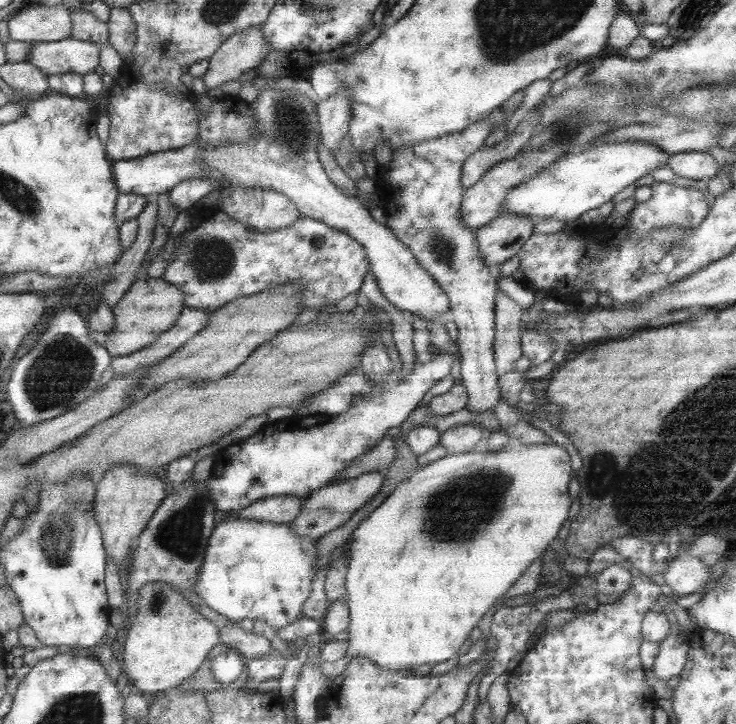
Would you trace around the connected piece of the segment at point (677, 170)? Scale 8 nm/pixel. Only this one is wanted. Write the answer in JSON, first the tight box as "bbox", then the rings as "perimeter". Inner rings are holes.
{"bbox":[668,151,720,180],"perimeter":[[[708,151],[669,155],[668,166],[676,176],[688,180],[712,180],[720,166]]]}

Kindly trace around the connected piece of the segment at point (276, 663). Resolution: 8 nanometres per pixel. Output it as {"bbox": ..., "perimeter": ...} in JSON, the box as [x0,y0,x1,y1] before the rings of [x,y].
{"bbox":[244,651,288,691],"perimeter":[[[279,651],[247,660],[247,670],[249,674],[248,682],[244,685],[244,691],[256,691],[260,682],[268,682],[268,680],[276,680],[284,674],[284,668],[288,666],[286,656]]]}

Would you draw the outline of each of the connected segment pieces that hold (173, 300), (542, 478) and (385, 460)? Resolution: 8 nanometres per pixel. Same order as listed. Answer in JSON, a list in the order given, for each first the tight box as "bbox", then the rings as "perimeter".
[{"bbox":[105,274,187,357],"perimeter":[[[150,274],[142,275],[120,301],[120,305],[113,308],[116,312],[116,327],[107,332],[108,340],[105,346],[112,348],[112,354],[117,357],[138,352],[176,326],[186,308],[187,297],[182,288],[163,278],[154,278]]]},{"bbox":[347,444,570,670],"perimeter":[[[522,444],[515,450],[500,449],[481,453],[476,451],[462,452],[460,455],[447,454],[444,458],[436,460],[421,467],[410,478],[400,482],[398,487],[388,496],[383,506],[376,509],[371,517],[356,530],[354,537],[348,544],[347,555],[351,558],[347,576],[347,600],[351,609],[352,624],[347,639],[351,642],[348,657],[350,659],[368,657],[376,661],[380,668],[392,670],[413,670],[420,666],[437,666],[458,655],[460,646],[467,642],[470,632],[476,628],[495,602],[504,592],[524,574],[524,571],[548,548],[560,533],[563,523],[570,516],[570,496],[568,496],[568,482],[570,482],[570,460],[566,450],[554,444]]]},{"bbox":[332,436,396,484],"perimeter":[[[387,436],[382,442],[378,443],[374,450],[360,456],[348,466],[332,484],[341,483],[342,481],[359,478],[360,476],[384,472],[396,457],[396,448],[394,448],[394,439]]]}]

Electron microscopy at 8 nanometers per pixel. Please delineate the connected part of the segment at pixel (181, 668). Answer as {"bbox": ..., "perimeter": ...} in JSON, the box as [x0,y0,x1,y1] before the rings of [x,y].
{"bbox":[124,582,223,692],"perimeter":[[[166,582],[148,583],[140,590],[138,615],[129,628],[125,642],[124,670],[131,679],[131,688],[139,692],[164,692],[180,687],[208,660],[210,652],[223,646],[222,629],[208,616],[203,616],[190,596]]]}

